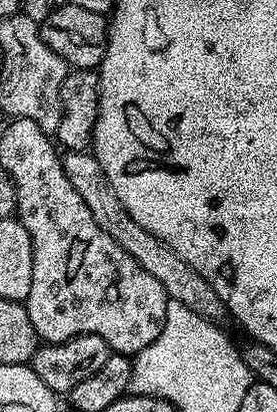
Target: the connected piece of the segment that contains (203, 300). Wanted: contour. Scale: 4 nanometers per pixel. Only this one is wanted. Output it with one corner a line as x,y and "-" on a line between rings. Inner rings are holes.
67,153
62,158
62,167
68,180
72,180
72,188
76,188
76,192
80,192
80,200
84,200
84,204
88,204
88,212
92,212
96,224
100,224
100,228
104,228
104,232
108,232
108,236
112,236
112,240
116,240
116,244
120,244
120,248
124,248
124,252
128,252
128,256
132,256
132,260
136,260
136,264
140,264
140,268
144,268
144,272
156,276
156,280
160,280
160,284
164,284
164,292
169,301
184,304
184,308
192,308
192,312
196,312
209,322
222,324
227,321
228,315
224,300
220,300
220,296
212,288
212,284
208,280
204,280
204,276
200,276
200,272
196,272
196,268
192,268
192,264
184,264
184,260
180,260
180,256
176,256
176,252
172,252
172,248
168,248
168,244
164,244
160,240
156,240
156,236
144,232
144,228
140,228
140,224
136,224
136,220
132,220
132,216
128,216
124,204
120,204
116,192
112,192
112,184
108,184
108,176
104,176
104,168
100,168
93,153

